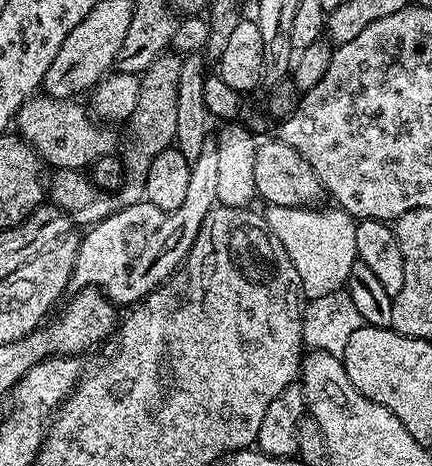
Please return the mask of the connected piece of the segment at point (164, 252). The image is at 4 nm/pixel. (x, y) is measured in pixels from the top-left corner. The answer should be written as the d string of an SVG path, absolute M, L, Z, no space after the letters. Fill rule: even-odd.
M205 147L197 160L191 162L189 195L185 195L185 203L181 203L181 207L168 212L144 199L116 208L104 221L90 226L79 242L70 284L75 289L99 288L119 307L134 306L148 293L155 292L178 265L180 268L199 237L205 215L209 215L211 208L217 204L216 171L215 150Z

